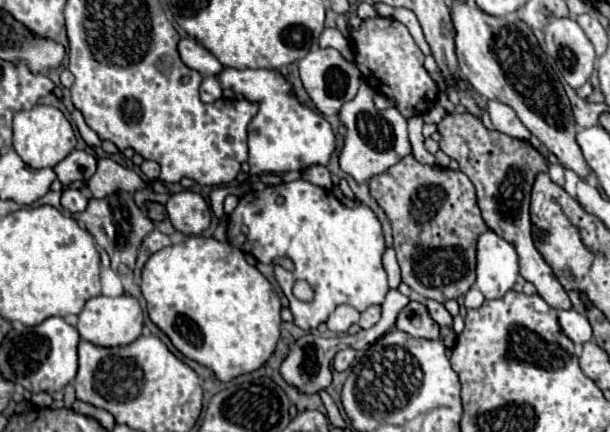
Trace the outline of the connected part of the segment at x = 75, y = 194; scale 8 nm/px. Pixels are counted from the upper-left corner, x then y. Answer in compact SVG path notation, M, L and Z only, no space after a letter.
M65 189L61 195L61 205L63 209L67 209L69 213L81 213L87 209L87 195L81 193L79 189Z

